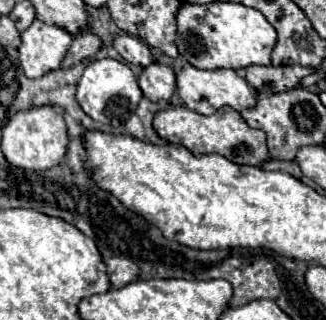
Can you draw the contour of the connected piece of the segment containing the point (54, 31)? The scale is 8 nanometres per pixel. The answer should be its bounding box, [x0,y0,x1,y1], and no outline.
[19,20,73,78]

